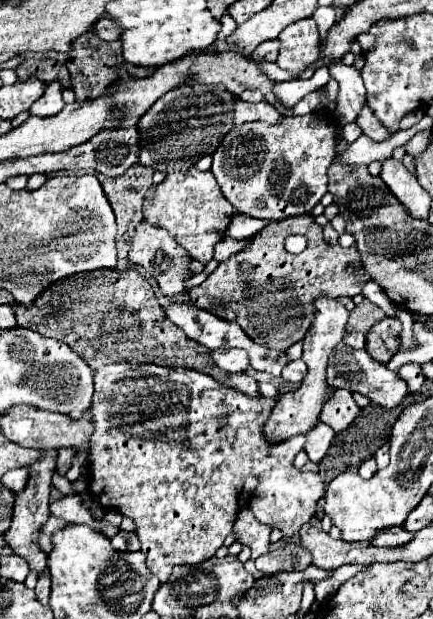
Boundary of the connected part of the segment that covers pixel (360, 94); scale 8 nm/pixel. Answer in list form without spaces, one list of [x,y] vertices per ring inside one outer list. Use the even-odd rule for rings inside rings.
[[[336,62],[330,66],[330,76],[340,82],[336,120],[340,124],[356,122],[360,110],[366,104],[366,88],[362,84],[360,72],[354,66],[344,66],[342,62]]]

